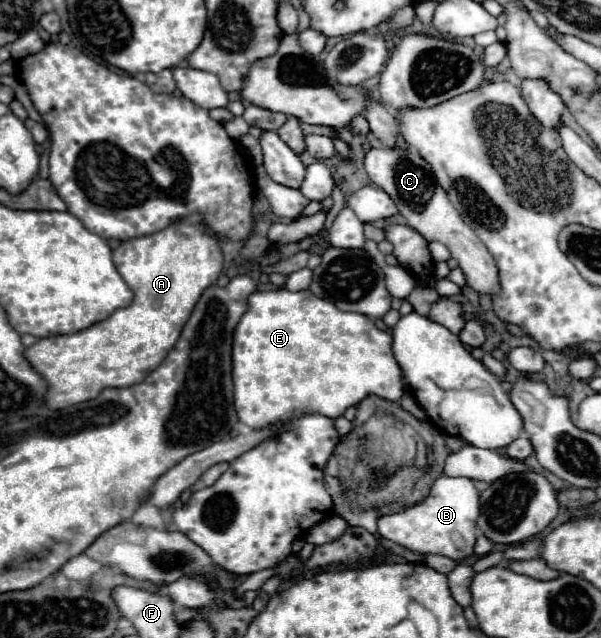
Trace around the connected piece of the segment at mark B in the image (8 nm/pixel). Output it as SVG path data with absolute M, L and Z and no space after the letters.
M441 475L425 501L393 515L385 515L379 519L379 535L403 545L417 553L433 553L445 555L453 561L461 561L473 553L475 539L479 535L477 527L479 517L479 491L473 481L467 477L447 477Z

